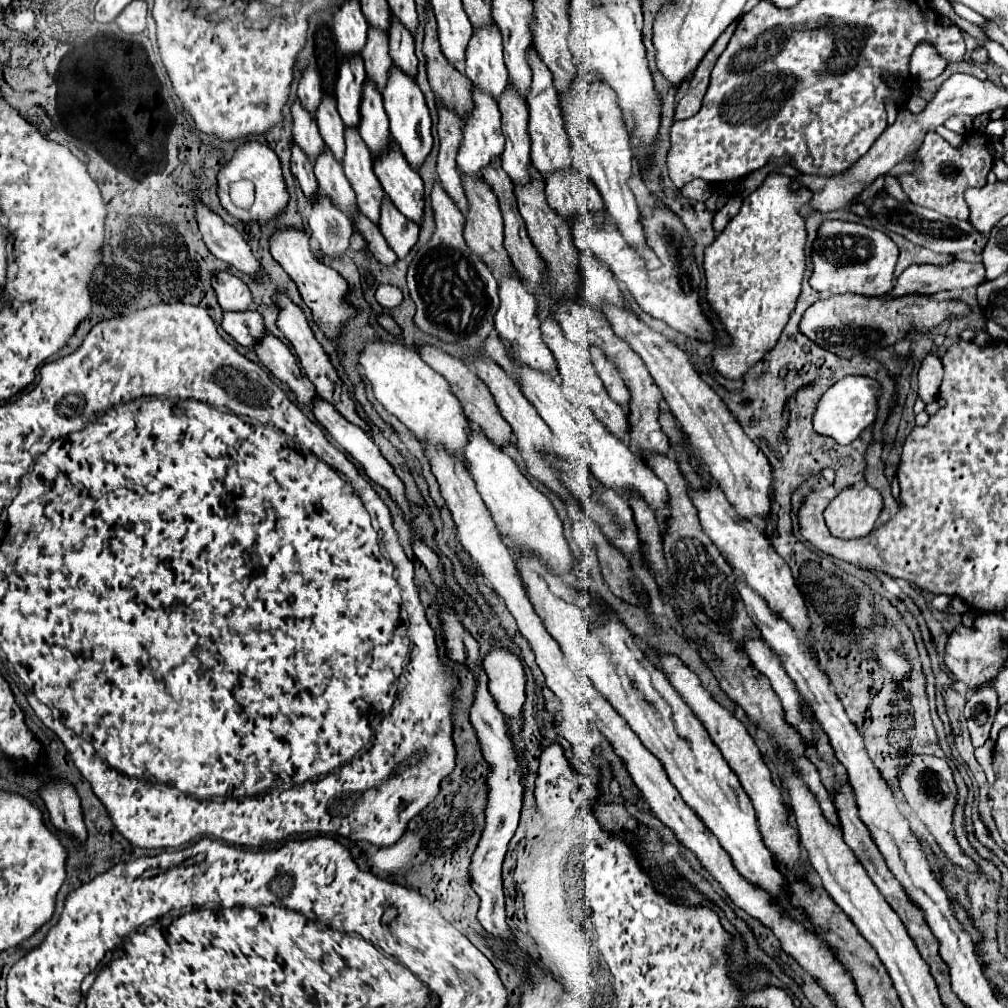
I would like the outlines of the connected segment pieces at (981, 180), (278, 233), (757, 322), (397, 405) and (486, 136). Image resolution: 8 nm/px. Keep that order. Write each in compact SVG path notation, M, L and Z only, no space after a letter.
M927 133L923 147L919 149L919 171L913 175L901 175L899 183L903 191L907 193L909 201L933 209L945 217L951 219L967 219L969 217L969 207L963 199L965 189L969 187L983 187L987 183L987 173L993 167L993 157L985 147L987 135L983 133L969 133L965 137L963 147L955 149L951 147L941 135L937 133Z
M277 227L275 233L269 237L269 251L271 251L273 259L289 273L289 277L299 287L303 301L313 311L313 317L315 317L315 321L319 321L319 327L323 329L325 337L331 341L341 337L345 321L355 315L355 309L345 301L345 293L349 291L347 281L335 269L327 267L325 263L321 263L313 257L309 235L297 227Z
M771 173L763 185L753 191L735 215L735 219L727 225L727 229L717 235L715 243L705 249L705 277L707 277L707 291L705 301L711 305L713 313L719 317L725 333L729 335L731 343L717 345L713 349L713 369L723 375L725 379L741 379L747 375L747 371L759 363L767 351L771 351L783 331L783 327L789 321L791 311L795 309L801 281L805 273L805 221L801 213L805 211L807 201L811 199L811 193L807 189L801 189L797 193L791 191L791 177Z
M367 341L359 355L365 377L369 379L377 401L393 413L403 425L407 425L419 439L439 443L451 455L465 461L463 447L469 433L469 423L463 415L461 403L449 391L449 383L437 371L433 371L413 347L399 341Z
M473 87L473 103L477 103L477 107L473 107L473 115L469 115L469 123L463 123L461 129L463 139L457 155L457 167L467 175L481 175L479 171L503 153L505 137L501 133L501 113L497 103L493 103L493 99L485 95L485 91L477 91L477 87Z

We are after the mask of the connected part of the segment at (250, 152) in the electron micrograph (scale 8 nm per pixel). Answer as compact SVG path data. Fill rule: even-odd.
M247 141L235 149L233 157L217 173L217 193L219 193L221 205L239 221L253 221L253 223L275 221L279 219L279 215L283 213L287 205L287 187L281 175L281 163L277 155L269 147L261 145L259 141ZM239 179L249 179L255 185L255 201L249 207L237 207L229 197L229 183L239 181Z

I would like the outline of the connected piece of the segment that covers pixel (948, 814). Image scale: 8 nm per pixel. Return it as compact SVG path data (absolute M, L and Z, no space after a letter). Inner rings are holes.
M917 755L917 757L909 757L909 763L903 767L905 773L901 775L901 791L905 801L909 803L909 807L919 815L919 819L929 827L931 835L935 837L935 841L939 843L939 847L943 849L943 853L955 863L961 865L969 871L977 871L977 865L963 855L963 851L959 849L955 837L953 837L953 807L955 807L955 797L957 797L957 787L951 775L951 769L947 765L945 759L933 757L933 755Z

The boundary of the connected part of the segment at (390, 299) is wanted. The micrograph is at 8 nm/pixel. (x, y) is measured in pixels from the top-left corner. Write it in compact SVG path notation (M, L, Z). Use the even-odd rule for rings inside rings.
M379 285L377 291L375 291L375 299L379 301L379 305L383 305L383 307L389 309L389 307L397 307L401 303L403 295L393 285Z

